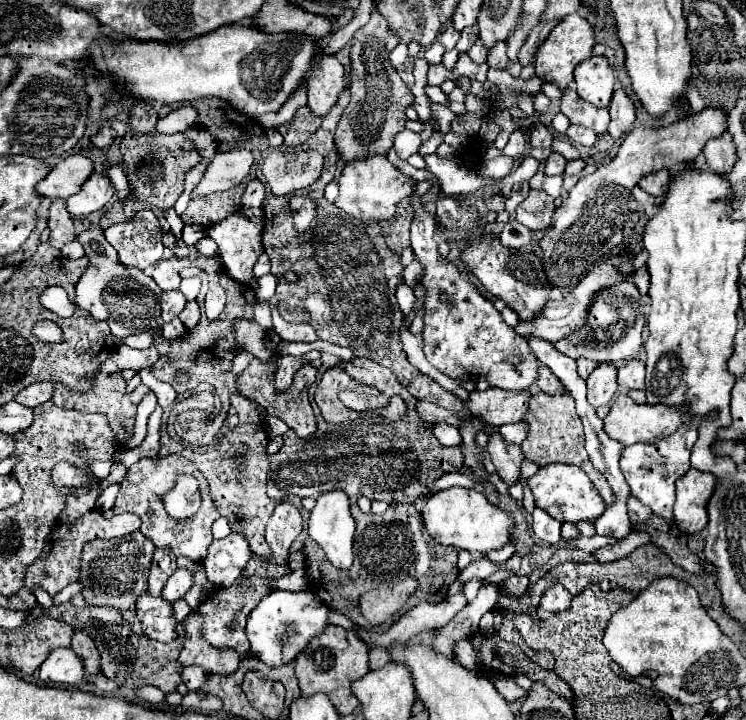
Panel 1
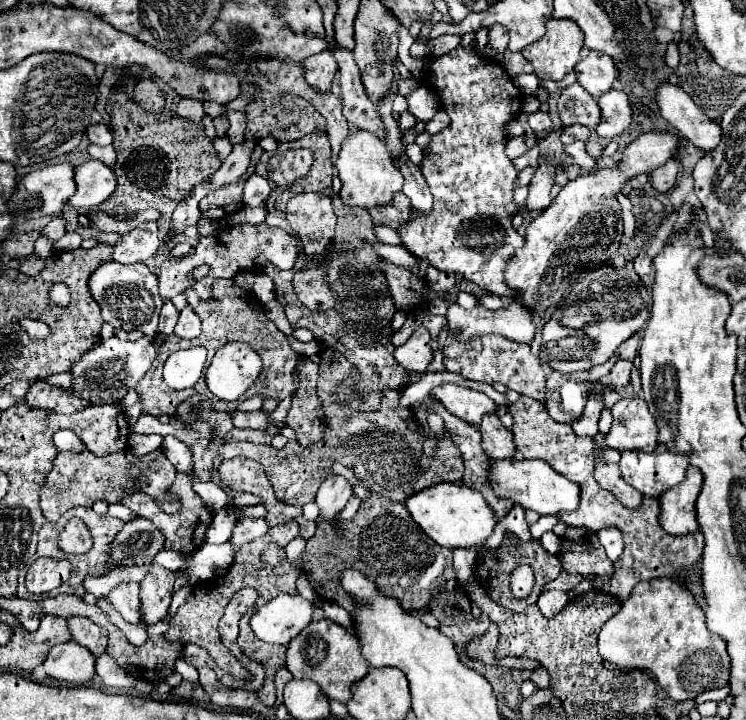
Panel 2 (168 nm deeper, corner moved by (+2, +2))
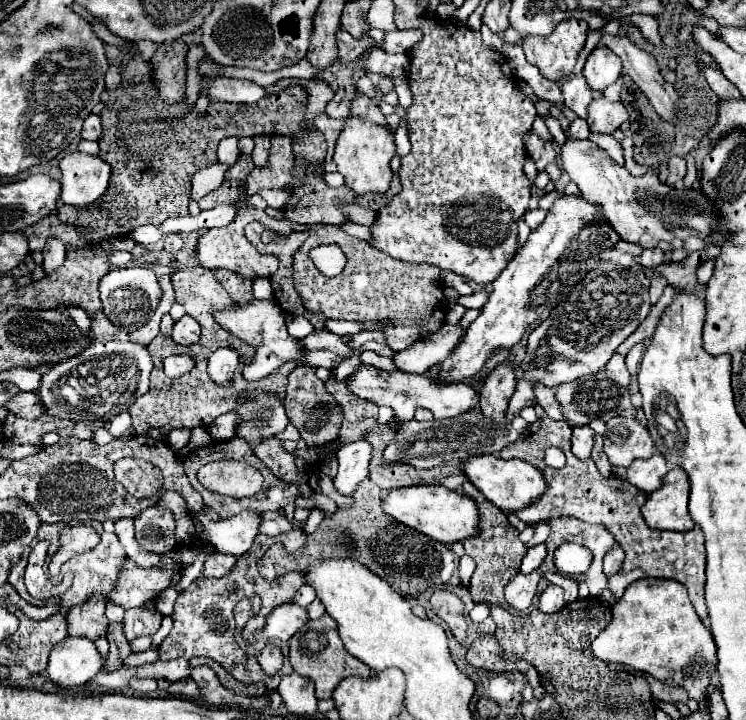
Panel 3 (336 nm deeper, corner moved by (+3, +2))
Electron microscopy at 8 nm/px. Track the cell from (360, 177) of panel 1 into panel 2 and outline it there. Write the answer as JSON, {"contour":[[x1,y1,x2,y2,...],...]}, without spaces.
{"contour":[[355,131,353,135,345,137,335,167,337,167,339,179,343,181,343,189,339,195,343,203,351,207,369,209,373,205,385,205,403,187,403,177,399,169,393,165,393,157,387,151,385,143,369,131]]}

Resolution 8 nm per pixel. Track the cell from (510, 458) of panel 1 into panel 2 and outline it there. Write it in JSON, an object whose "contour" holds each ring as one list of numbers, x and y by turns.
{"contour":[[487,413,479,427,483,435,483,449,489,459,515,459,515,445,513,445,513,433,501,425,499,413]]}

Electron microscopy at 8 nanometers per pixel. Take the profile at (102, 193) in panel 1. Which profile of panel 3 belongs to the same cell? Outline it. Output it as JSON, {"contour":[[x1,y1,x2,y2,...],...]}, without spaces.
{"contour":[[70,153,60,161,62,193,60,199,66,205,90,205,106,189,110,179,110,165,100,157,86,153]]}

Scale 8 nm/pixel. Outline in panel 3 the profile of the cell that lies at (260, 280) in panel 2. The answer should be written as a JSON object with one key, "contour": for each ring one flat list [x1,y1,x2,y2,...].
{"contour":[[266,277,256,279,252,291,254,291,254,297,256,299,274,299,274,291,270,287,270,279,266,279]]}

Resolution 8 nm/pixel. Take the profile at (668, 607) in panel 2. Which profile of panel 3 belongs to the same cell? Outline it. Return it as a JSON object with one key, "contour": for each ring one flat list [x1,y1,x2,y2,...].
{"contour":[[640,579,632,583,612,607,612,621,594,639,592,653,606,663,622,663,658,681,680,685,696,701,704,701,700,693,706,693,718,665,716,645,708,627,694,611,686,587,672,579]]}

